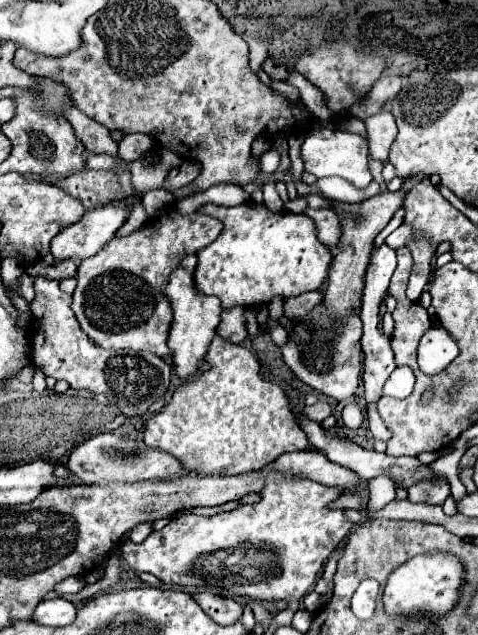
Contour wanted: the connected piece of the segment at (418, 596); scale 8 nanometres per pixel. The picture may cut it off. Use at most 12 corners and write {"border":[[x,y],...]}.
{"border":[[415,556],[383,590],[391,616],[455,606],[461,562]]}

